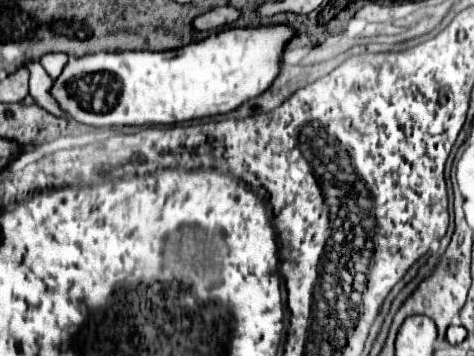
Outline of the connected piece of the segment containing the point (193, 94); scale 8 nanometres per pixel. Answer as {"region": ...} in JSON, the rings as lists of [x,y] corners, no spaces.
{"region":[[[269,25],[257,29],[227,29],[203,41],[173,51],[123,51],[123,53],[87,53],[69,59],[63,73],[51,87],[51,97],[67,117],[93,127],[123,125],[175,125],[191,119],[221,115],[237,109],[251,97],[261,95],[277,77],[281,51],[293,37],[289,25]]]}

